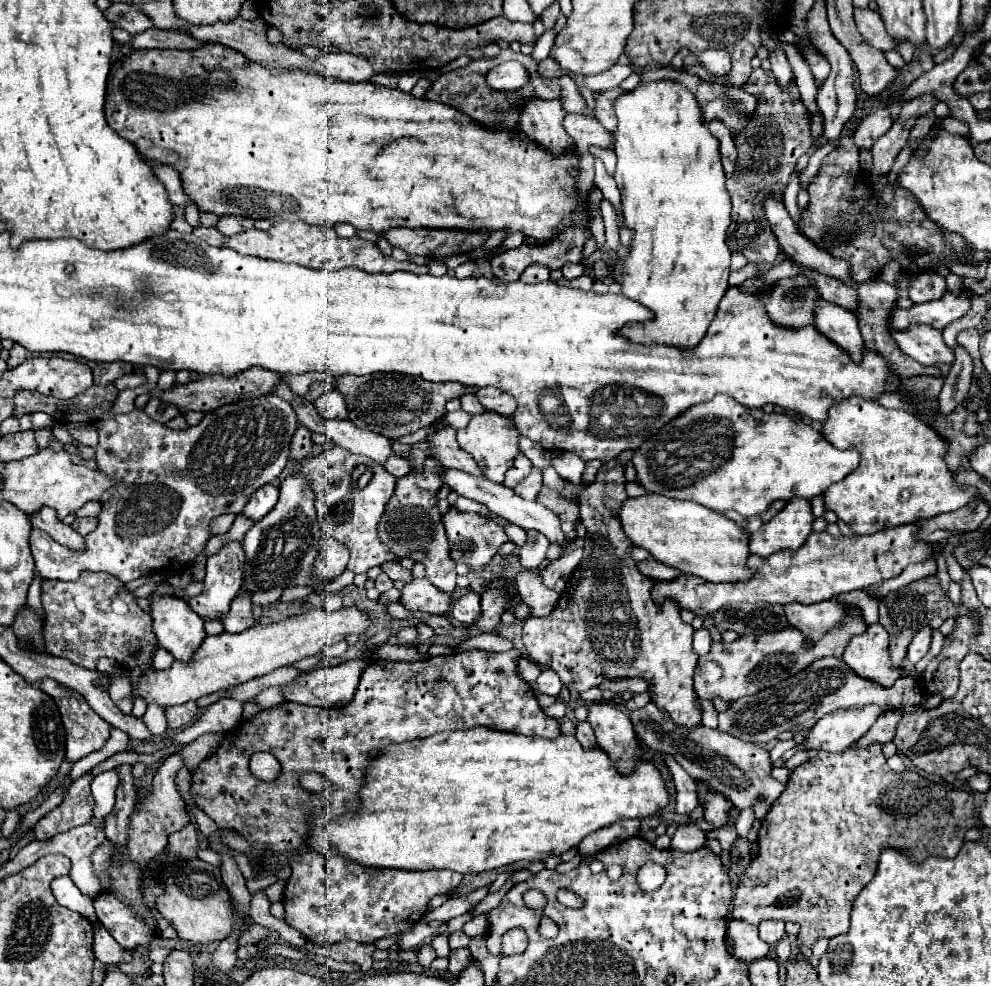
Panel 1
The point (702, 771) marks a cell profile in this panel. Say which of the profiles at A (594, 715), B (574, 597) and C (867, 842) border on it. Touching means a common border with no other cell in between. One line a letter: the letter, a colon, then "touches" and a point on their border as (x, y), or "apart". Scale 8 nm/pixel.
A: touches (633, 730)
B: touches (671, 719)
C: touches (773, 802)

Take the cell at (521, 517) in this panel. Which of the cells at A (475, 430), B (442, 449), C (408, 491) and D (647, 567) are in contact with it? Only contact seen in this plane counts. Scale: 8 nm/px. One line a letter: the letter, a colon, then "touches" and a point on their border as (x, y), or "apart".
A: touches (493, 480)
B: touches (465, 471)
C: touches (440, 477)
D: apart

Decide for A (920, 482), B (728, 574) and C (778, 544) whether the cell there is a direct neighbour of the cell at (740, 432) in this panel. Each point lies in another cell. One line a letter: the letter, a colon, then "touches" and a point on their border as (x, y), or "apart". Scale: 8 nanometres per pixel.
A: touches (842, 449)
B: touches (689, 500)
C: touches (799, 497)

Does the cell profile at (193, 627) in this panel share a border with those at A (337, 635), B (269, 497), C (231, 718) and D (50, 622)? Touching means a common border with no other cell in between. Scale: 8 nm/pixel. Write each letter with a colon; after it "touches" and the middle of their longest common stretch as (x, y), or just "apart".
A: touches (193, 655)
B: apart
C: apart
D: touches (153, 631)

